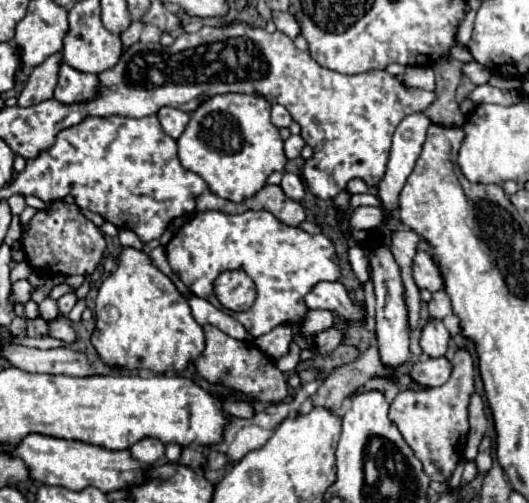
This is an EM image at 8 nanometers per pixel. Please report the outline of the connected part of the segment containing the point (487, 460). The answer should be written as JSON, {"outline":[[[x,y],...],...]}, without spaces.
{"outline":[[[484,437],[480,443],[480,451],[476,457],[476,467],[480,473],[488,473],[492,467],[492,457],[490,457],[490,439]]]}

